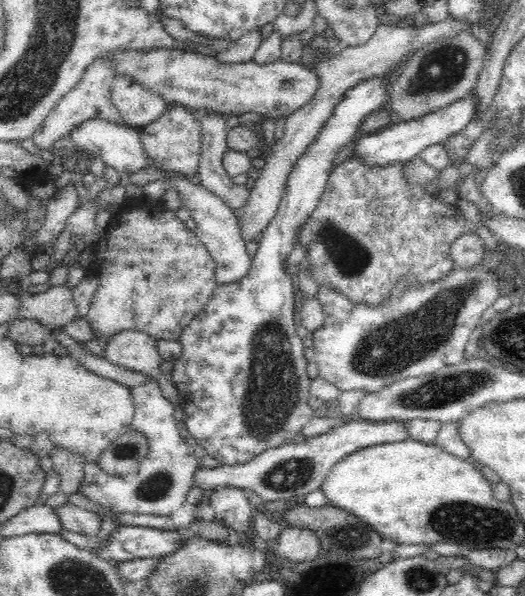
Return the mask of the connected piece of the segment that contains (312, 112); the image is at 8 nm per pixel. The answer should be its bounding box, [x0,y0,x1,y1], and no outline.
[237,18,479,244]

